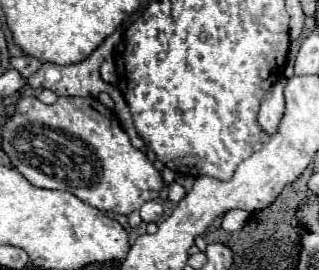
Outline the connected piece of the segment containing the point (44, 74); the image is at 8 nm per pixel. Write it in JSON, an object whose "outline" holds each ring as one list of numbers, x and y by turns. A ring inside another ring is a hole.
{"outline":[[120,28,112,34,112,36,108,36,86,60,82,60,82,62,76,62,76,64,70,64,70,66,54,66,54,64,42,64,42,68,36,72,36,74,32,74,30,78,28,78,28,86,30,88,34,88,34,90,42,90,42,88,48,88,48,90,52,90,54,94,58,94,58,96,80,96,80,98,86,98,86,96,92,96,92,98,98,98,102,92,108,93,114,101,116,101,116,110,123,113,120,113,120,125,124,128,125,132,130,137,132,145,147,154,147,146,144,144,144,141,140,138,136,129,134,127,132,121,132,115,130,114,130,110,128,104,125,101,124,95,120,90,115,88,114,86,104,82,102,80,102,76,100,76,100,64,108,58,108,54,112,54,114,52,114,48,116,48,116,44,120,42]]}

